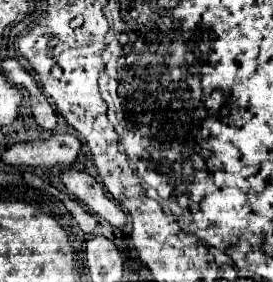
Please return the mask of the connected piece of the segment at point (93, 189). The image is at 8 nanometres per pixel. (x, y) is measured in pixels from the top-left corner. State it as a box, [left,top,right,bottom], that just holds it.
[60,167,126,227]

